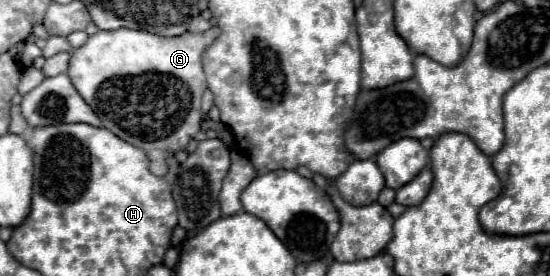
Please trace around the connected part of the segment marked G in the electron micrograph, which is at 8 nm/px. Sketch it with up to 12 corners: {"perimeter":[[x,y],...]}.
{"perimeter":[[219,28],[99,30],[67,76],[101,126],[167,154],[201,130]]}

